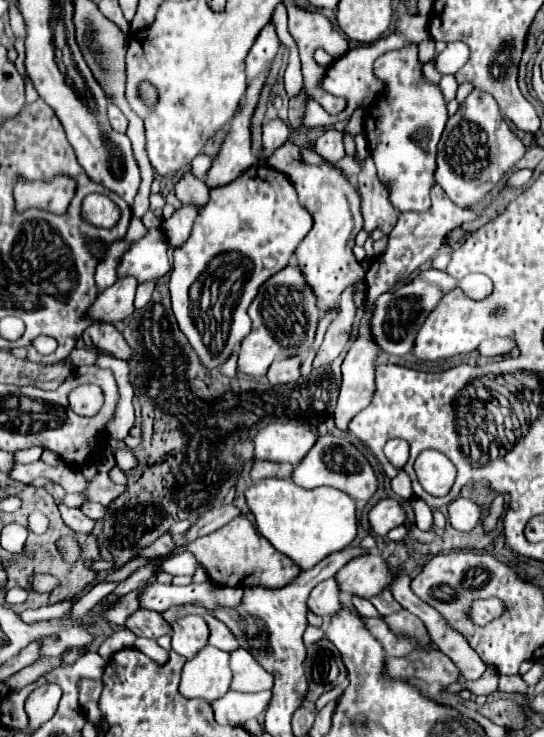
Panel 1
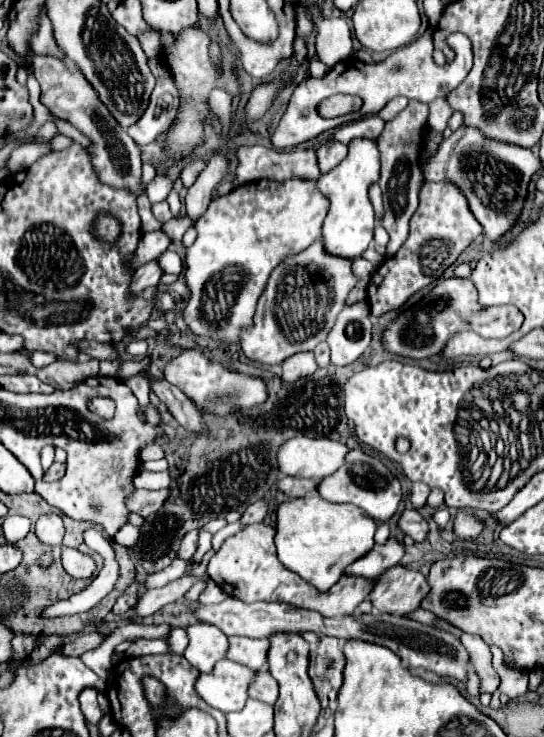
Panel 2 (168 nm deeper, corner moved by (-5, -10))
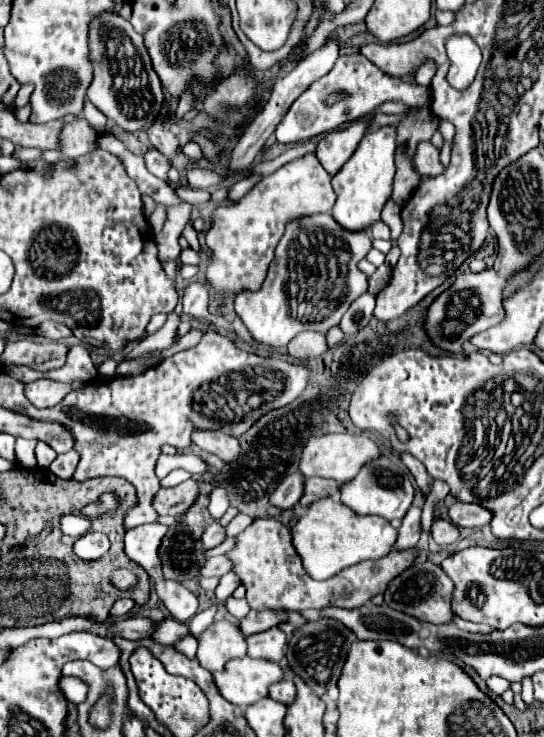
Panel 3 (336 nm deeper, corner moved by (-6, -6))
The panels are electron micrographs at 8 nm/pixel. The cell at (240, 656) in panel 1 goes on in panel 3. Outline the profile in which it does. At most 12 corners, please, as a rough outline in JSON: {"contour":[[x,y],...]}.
{"contour":[[291,677],[273,683],[269,697],[283,703],[293,703],[295,687]]}

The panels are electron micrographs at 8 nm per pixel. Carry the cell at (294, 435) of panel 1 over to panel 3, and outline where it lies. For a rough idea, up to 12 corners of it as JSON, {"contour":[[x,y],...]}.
{"contour":[[315,435],[303,445],[299,471],[345,483],[377,459],[363,435]]}

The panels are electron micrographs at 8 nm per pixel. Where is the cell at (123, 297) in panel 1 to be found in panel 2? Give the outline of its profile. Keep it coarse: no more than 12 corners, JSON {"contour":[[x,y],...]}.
{"contour":[[156,259],[138,267],[132,285],[134,293],[158,285],[162,273]]}

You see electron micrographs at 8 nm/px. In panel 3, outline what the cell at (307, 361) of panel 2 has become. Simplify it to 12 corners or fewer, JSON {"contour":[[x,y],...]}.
{"contour":[[297,335],[287,353],[295,359],[315,359],[327,351],[325,335]]}

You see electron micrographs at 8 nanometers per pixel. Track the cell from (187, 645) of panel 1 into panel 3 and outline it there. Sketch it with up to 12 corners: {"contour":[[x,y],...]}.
{"contour":[[213,621],[197,641],[197,661],[211,673],[245,657],[245,637]]}

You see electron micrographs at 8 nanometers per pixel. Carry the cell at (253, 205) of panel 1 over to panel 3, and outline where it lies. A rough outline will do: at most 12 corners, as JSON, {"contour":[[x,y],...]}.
{"contour":[[311,153],[219,205],[205,275],[257,291],[287,223],[333,209]]}

